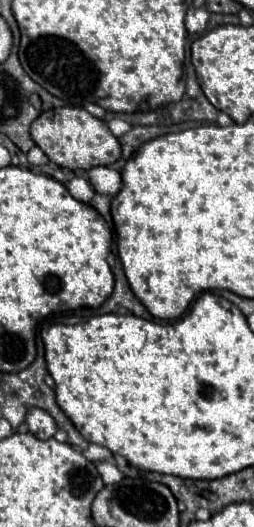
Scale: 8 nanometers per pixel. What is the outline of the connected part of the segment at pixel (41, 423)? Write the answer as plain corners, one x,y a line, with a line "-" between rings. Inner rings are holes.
30,409
26,415
26,423
32,435
36,435
38,439
50,439
56,433
56,423
52,419
52,415
44,409

